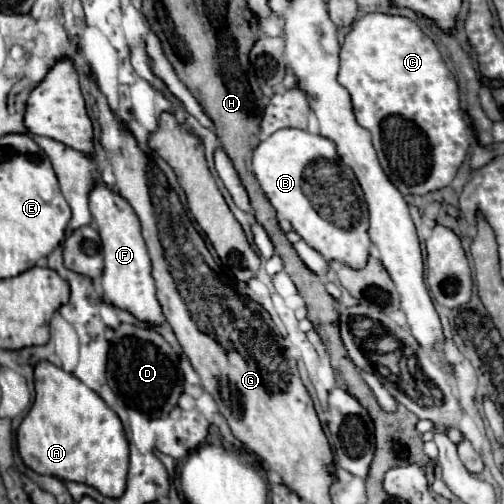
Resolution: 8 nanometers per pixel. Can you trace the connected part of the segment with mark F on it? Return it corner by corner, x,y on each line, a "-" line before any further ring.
96,182
88,194
88,204
92,212
92,228
100,234
100,250
104,257
102,273
102,300
130,310
142,322
164,324
162,308
156,300
156,286
150,274
150,258
146,244
140,234
140,222
132,212
130,204
112,188
102,182

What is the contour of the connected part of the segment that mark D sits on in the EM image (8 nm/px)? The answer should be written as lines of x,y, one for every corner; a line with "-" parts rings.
120,324
114,330
108,352
108,380
112,390
134,410
150,418
164,418
176,406
182,394
182,370
178,354
172,346
152,328

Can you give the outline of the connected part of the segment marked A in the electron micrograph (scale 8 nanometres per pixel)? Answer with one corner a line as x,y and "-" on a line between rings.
40,362
34,370
34,378
36,378
36,398
16,434
18,452
24,464
32,468
36,474
56,476
60,480
70,482
82,482
96,488
102,496
120,498
124,494
128,474
128,442
124,438
124,430
118,416
84,382
80,382
76,376
64,372
62,368
50,362

